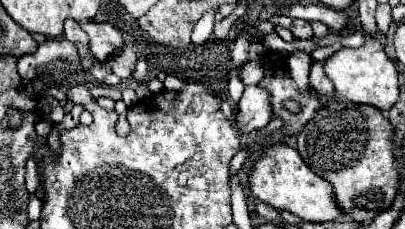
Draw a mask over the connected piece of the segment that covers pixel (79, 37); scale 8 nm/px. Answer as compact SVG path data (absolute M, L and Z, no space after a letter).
M67 18L65 20L65 38L69 40L69 42L73 42L73 44L77 44L77 50L79 50L79 56L81 58L85 58L85 62L83 62L83 66L89 66L91 64L91 56L89 56L89 38L87 38L87 34L81 30L81 26L75 22L75 20L71 20L71 18Z

